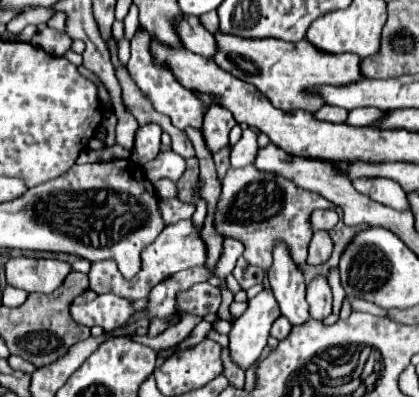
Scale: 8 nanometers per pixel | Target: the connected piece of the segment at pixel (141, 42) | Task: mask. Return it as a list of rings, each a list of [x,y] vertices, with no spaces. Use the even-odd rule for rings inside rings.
[[[138,29],[134,39],[132,39],[132,57],[128,61],[128,71],[132,75],[132,79],[136,81],[136,85],[146,93],[146,97],[152,101],[154,109],[158,109],[160,113],[168,115],[172,119],[172,123],[180,129],[180,131],[186,131],[188,127],[194,127],[194,129],[200,129],[202,127],[202,121],[204,121],[204,115],[206,115],[206,105],[194,95],[190,93],[188,89],[184,89],[170,73],[170,69],[164,69],[164,67],[158,67],[154,65],[152,61],[152,55],[148,53],[148,41],[150,41],[150,35],[144,31],[144,29]]]

